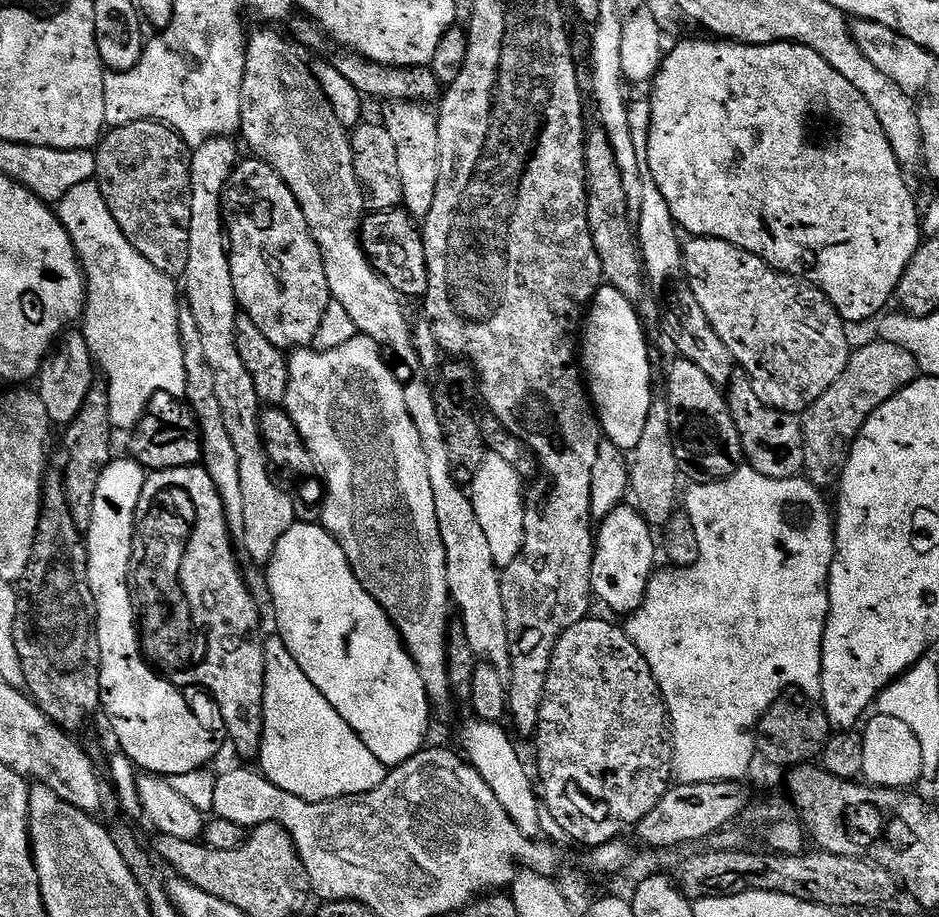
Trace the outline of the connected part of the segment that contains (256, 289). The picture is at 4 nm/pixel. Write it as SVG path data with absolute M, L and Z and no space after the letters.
M247 159L237 163L222 201L230 278L234 282L236 303L239 311L248 316L250 322L254 322L254 326L274 342L274 346L285 350L306 348L313 343L326 308L333 300L330 282L326 282L326 266L318 242L314 242L314 234L310 234L310 226L306 226L306 214L302 214L302 206L298 206L298 198L294 198L290 186L282 182L265 160Z

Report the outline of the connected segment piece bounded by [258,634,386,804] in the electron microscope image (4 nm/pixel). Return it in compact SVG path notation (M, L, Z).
M279 635L265 639L264 657L264 725L259 771L274 786L312 804L374 791L384 781L384 764L366 750L362 738L342 722L342 714L302 674L302 666L294 662Z

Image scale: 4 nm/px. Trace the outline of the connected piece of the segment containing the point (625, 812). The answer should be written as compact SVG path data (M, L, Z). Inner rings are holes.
M586 618L574 626L570 626L558 638L558 642L552 651L552 661L550 670L546 678L546 690L542 698L542 710L540 711L540 721L536 727L534 743L536 743L536 764L540 767L540 780L538 776L538 788L542 793L542 804L549 808L550 814L553 815L555 822L568 836L569 841L577 840L580 844L588 844L589 849L597 848L603 844L608 844L611 840L617 839L621 834L631 829L668 792L670 785L673 783L672 775L672 738L670 735L670 721L668 719L668 707L664 704L664 696L656 687L656 679L638 646L629 638L627 631L616 624L611 624L608 620L592 620Z

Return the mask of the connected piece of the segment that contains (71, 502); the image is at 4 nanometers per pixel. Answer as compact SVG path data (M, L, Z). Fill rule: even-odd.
M93 383L82 410L78 410L78 418L74 418L74 422L67 425L65 432L68 432L64 436L64 452L68 455L68 465L62 468L64 494L74 522L84 530L92 517L94 490L98 490L98 478L102 478L102 470L106 470L106 466L114 458L114 429L110 422L108 389L103 383Z

